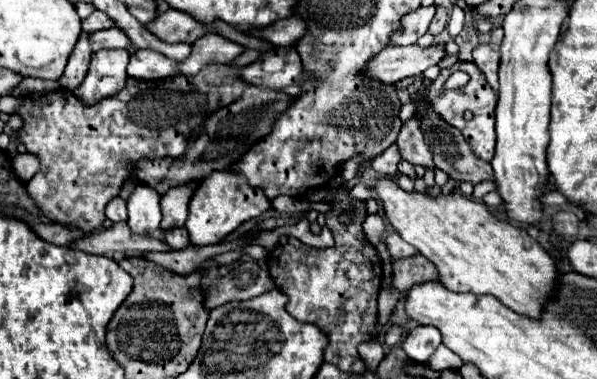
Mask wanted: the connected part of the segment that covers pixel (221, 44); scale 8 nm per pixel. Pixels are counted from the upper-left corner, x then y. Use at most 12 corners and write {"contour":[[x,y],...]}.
{"contour":[[217,33],[193,43],[179,63],[181,75],[197,75],[207,63],[233,63],[243,45]]}

